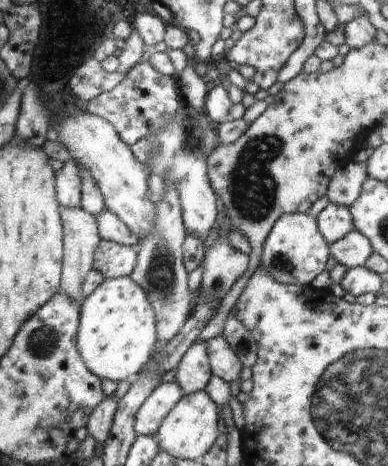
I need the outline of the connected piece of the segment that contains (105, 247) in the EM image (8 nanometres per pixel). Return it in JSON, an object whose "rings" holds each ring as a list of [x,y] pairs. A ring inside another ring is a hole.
{"rings":[[[102,240],[96,247],[92,268],[100,271],[105,279],[131,276],[136,267],[137,257],[137,246],[126,246]]]}

